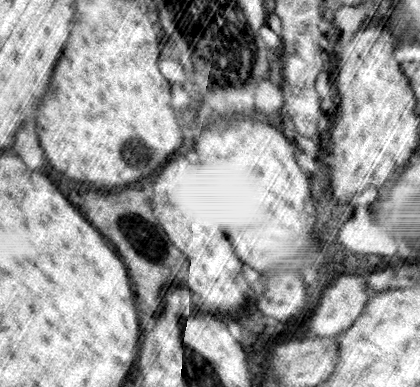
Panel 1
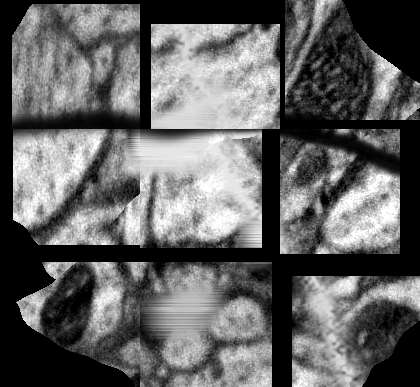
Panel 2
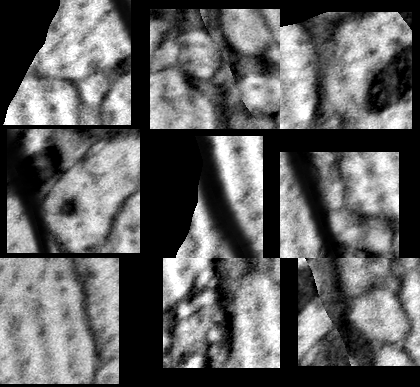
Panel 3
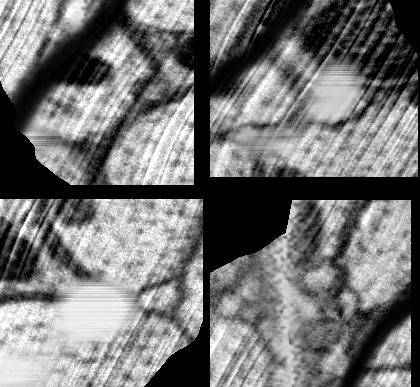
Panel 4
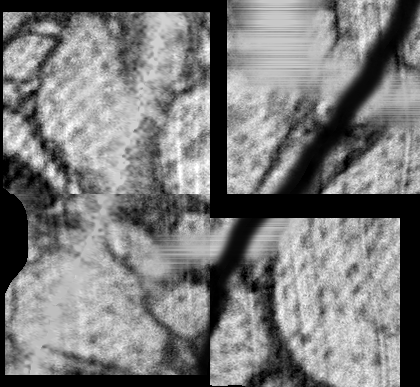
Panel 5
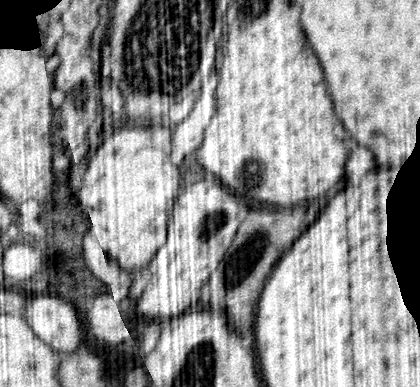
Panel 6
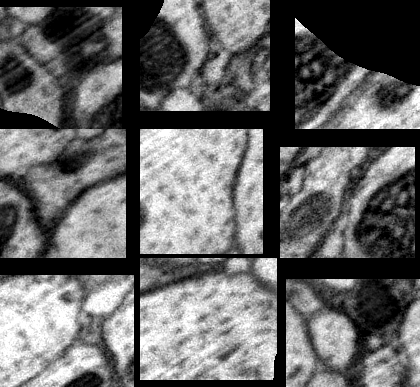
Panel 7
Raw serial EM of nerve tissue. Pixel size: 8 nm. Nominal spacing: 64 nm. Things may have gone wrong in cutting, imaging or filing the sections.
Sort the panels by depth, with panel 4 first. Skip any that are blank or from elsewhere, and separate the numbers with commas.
4, 5, 1, 3, 6, 2, 7

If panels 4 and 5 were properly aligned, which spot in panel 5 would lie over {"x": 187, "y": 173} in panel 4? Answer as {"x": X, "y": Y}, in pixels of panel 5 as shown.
{"x": 344, "y": 292}

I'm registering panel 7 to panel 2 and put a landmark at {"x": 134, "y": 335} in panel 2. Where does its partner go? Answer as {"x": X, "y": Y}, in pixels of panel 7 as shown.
{"x": 70, "y": 65}

